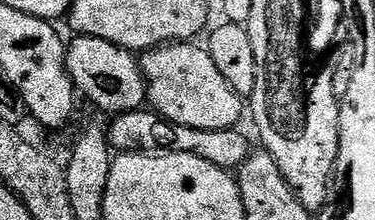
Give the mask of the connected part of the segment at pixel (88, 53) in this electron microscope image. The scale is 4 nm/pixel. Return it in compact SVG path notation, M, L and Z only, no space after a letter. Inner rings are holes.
M74 35L65 49L65 65L74 89L81 92L101 112L120 114L136 112L147 104L145 76L141 72L141 61L128 48L120 48L103 38Z

